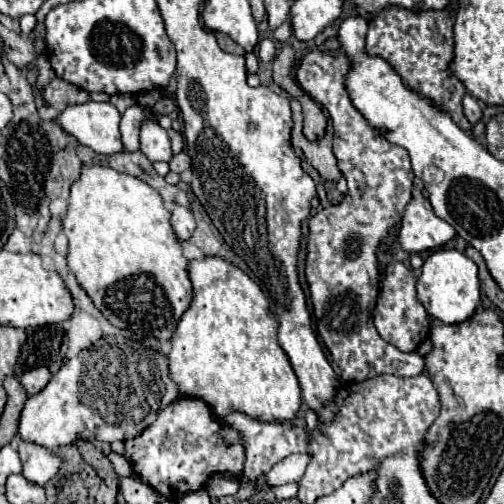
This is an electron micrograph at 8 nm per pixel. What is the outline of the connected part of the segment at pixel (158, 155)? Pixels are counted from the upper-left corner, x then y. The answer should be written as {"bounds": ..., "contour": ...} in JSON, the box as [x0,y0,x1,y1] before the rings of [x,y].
{"bounds":[139,119,171,161],"contour":[[[143,119],[139,131],[141,151],[149,161],[169,161],[171,159],[171,143],[167,131],[155,119]]]}

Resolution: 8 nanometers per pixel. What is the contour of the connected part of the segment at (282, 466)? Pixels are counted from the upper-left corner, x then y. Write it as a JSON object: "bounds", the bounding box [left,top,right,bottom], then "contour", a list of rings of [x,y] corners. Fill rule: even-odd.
{"bounds":[267,453,311,485],"contour":[[[295,453],[295,455],[285,457],[285,461],[279,461],[267,473],[267,483],[269,485],[285,485],[291,481],[301,481],[309,461],[311,461],[309,453]]]}

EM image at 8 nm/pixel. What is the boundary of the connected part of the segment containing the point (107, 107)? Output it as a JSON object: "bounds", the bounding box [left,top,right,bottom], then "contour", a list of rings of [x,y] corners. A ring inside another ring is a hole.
{"bounds":[57,101,123,155],"contour":[[[87,101],[79,105],[67,105],[57,117],[57,125],[73,135],[81,145],[95,153],[113,155],[123,151],[119,139],[121,113],[111,103]]]}

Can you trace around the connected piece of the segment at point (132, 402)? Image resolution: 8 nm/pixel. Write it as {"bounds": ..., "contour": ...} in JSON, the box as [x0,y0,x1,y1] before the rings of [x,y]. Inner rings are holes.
{"bounds":[17,337,179,449],"contour":[[[105,337],[97,345],[69,359],[39,393],[27,399],[21,411],[17,435],[23,441],[37,443],[47,449],[69,445],[77,439],[77,435],[87,439],[99,439],[105,443],[127,441],[137,437],[145,427],[149,427],[157,419],[157,415],[177,397],[179,397],[179,389],[169,379],[167,357],[123,337]]]}

